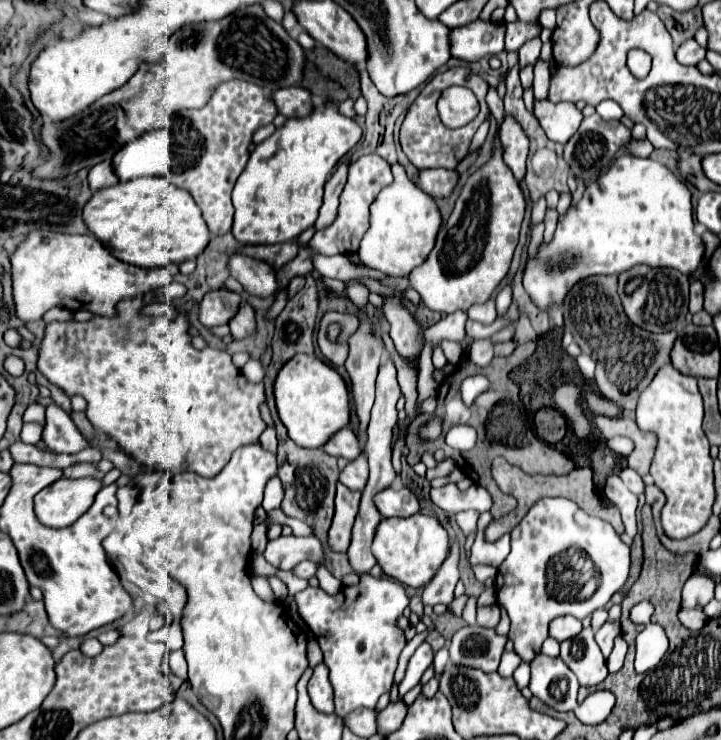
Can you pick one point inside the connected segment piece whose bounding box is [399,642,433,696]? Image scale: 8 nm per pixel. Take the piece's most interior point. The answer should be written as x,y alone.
423,658

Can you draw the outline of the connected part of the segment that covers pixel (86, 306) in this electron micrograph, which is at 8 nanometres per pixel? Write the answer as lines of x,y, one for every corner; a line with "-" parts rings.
31,232
25,242
11,254
13,266
13,296
15,312
23,322
39,320
53,308
69,308
71,312
89,310
99,316
115,316
117,302
137,298
149,290
165,288
173,282
179,268
175,264
163,268
139,268
115,260
95,236

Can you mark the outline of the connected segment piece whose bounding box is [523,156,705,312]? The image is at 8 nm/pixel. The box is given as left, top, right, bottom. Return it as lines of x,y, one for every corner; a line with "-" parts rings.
619,156
583,198
559,216
551,242
541,242
537,256
527,258
523,286
531,302
549,312
551,304
563,306
567,292
589,276
621,274
637,264
669,266
691,276
705,246
695,234
691,192
667,166
633,156

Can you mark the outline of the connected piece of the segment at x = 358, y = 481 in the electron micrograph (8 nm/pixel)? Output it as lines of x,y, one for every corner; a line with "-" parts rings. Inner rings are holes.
361,450
361,454
359,454
355,460
351,460
351,462
341,470
339,482
345,484
347,488
365,488
367,478
369,478
367,456
365,456
365,452

